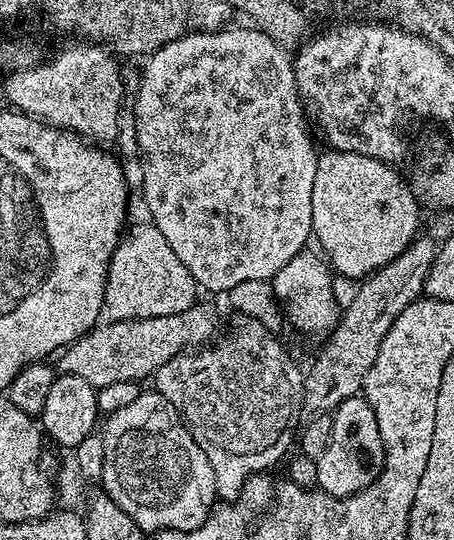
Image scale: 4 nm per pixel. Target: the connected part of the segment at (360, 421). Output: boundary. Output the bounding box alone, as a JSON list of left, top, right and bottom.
[317,395,385,497]

